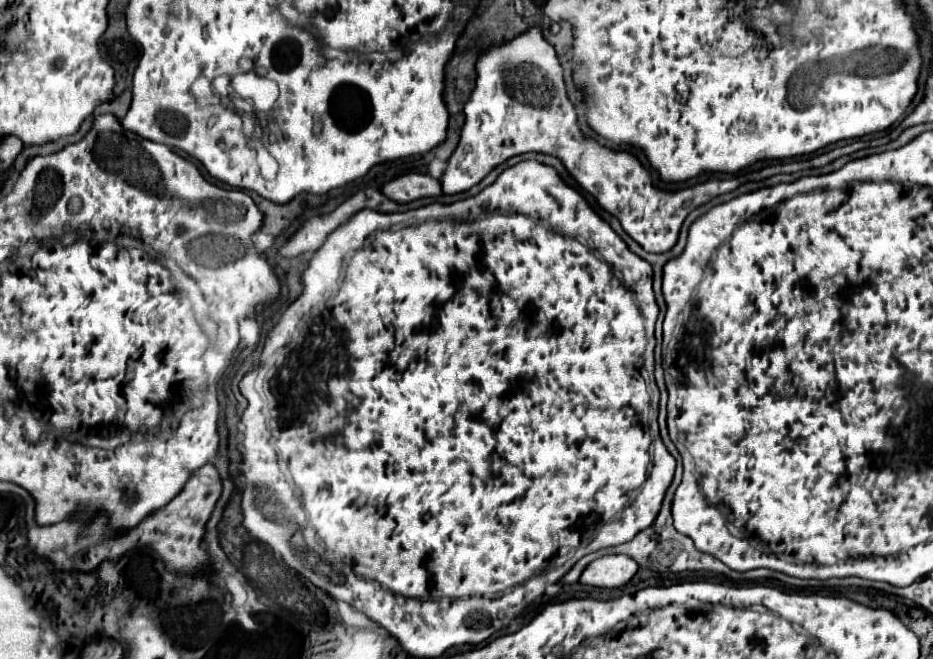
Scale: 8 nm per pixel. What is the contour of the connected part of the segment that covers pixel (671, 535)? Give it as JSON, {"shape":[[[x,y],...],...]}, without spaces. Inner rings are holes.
{"shape":[[[665,499],[663,507],[661,507],[661,511],[659,511],[659,515],[657,515],[657,519],[655,519],[645,531],[639,531],[629,543],[623,543],[621,547],[607,547],[607,549],[601,549],[601,551],[595,551],[595,553],[585,555],[583,559],[579,559],[579,561],[573,565],[573,569],[563,577],[563,581],[565,581],[565,583],[575,583],[575,581],[579,581],[583,569],[585,569],[591,561],[599,559],[599,557],[603,557],[603,555],[609,555],[609,553],[625,553],[625,555],[629,555],[631,559],[635,559],[639,565],[649,567],[649,569],[653,569],[653,571],[671,571],[671,573],[679,573],[679,571],[715,571],[715,573],[723,573],[723,575],[727,575],[727,577],[731,577],[731,579],[733,579],[735,575],[743,575],[743,573],[731,571],[731,569],[725,567],[719,559],[713,559],[713,555],[707,555],[707,553],[697,551],[697,549],[693,547],[693,541],[691,541],[689,537],[685,537],[685,535],[681,535],[679,531],[675,531],[673,519],[671,519],[671,511],[669,511],[669,499]]]}

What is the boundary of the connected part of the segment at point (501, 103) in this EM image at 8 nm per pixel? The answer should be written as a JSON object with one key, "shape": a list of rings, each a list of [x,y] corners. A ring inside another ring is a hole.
{"shape":[[[531,31],[513,43],[487,49],[477,61],[477,83],[471,95],[471,101],[465,105],[465,127],[461,131],[461,141],[455,153],[449,159],[449,167],[441,177],[443,193],[463,193],[477,185],[487,173],[509,157],[523,155],[529,151],[547,153],[557,157],[571,177],[591,193],[599,205],[615,215],[621,221],[625,233],[629,233],[647,253],[665,253],[677,239],[685,217],[709,203],[711,199],[737,189],[749,181],[763,181],[777,173],[795,173],[801,169],[823,167],[837,157],[845,155],[845,147],[821,153],[813,159],[779,163],[763,167],[753,173],[745,173],[733,179],[713,179],[679,191],[661,191],[651,185],[649,171],[625,151],[611,151],[593,139],[585,139],[577,127],[575,109],[565,93],[563,69],[557,61],[555,49],[539,37],[537,31]],[[539,99],[551,99],[547,105]]]}

